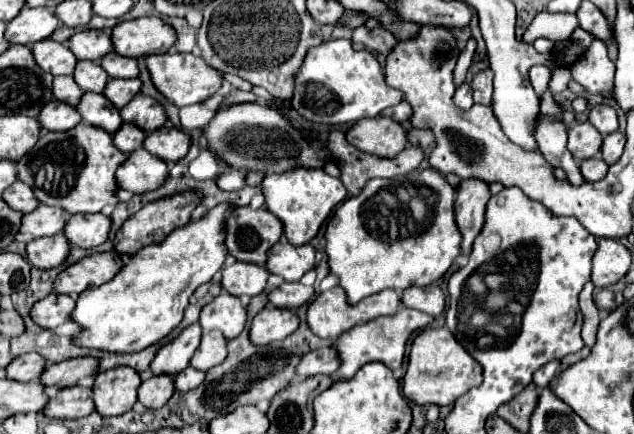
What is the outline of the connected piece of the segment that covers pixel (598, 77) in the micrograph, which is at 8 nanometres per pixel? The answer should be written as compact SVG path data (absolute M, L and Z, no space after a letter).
M602 41L592 43L592 47L572 65L572 77L590 93L602 95L614 86L615 63L608 57Z

